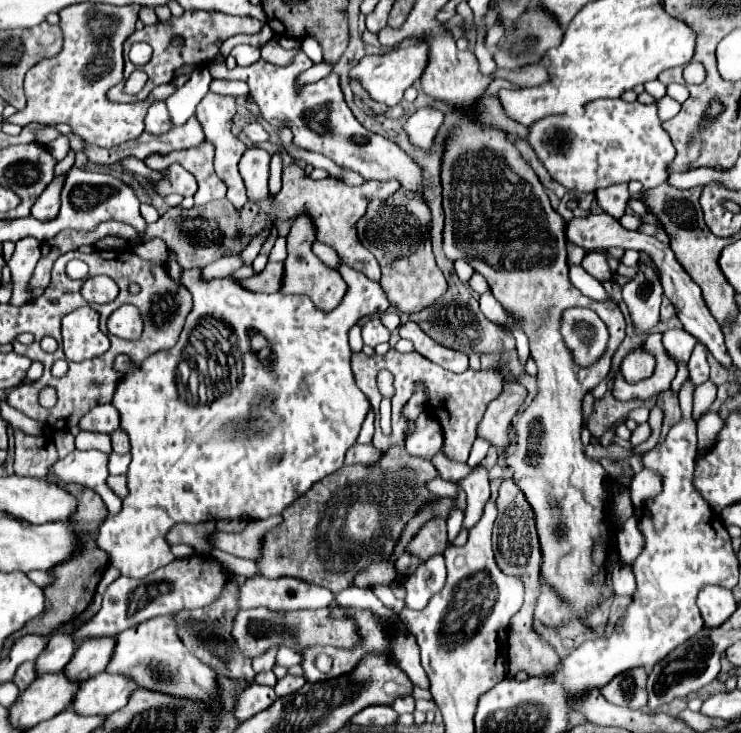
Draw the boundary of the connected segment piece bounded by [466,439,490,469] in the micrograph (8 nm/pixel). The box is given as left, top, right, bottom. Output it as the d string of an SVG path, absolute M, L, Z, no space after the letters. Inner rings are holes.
M476 439L476 441L474 441L474 447L472 447L472 451L470 451L470 457L468 457L466 463L474 469L474 467L486 457L488 449L490 449L490 445L488 445L484 439Z

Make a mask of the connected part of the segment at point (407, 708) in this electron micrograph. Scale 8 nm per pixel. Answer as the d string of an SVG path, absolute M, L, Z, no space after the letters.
M398 697L394 703L392 703L392 709L396 713L414 713L414 697Z

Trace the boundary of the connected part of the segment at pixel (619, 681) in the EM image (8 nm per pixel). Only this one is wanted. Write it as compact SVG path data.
M632 669L626 673L620 673L610 681L610 685L604 685L600 693L614 705L630 707L630 709L644 709L646 707L646 671L644 669Z

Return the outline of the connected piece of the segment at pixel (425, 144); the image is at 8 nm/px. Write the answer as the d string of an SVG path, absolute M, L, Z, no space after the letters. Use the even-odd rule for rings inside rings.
M424 107L408 117L408 121L404 123L404 133L408 135L412 145L420 145L422 151L430 153L434 145L434 137L442 123L444 123L444 113Z

